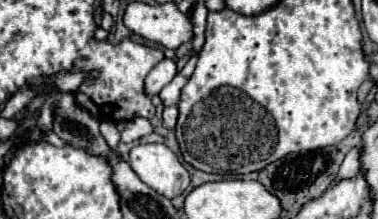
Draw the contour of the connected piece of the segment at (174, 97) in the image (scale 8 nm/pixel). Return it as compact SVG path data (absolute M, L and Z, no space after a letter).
M195 50L191 52L187 64L183 66L183 70L177 72L177 76L159 92L159 98L163 102L163 106L175 106L179 102L179 94L181 94L181 88L185 86L187 78L193 74L193 68L195 68L195 62L197 62L197 54Z

